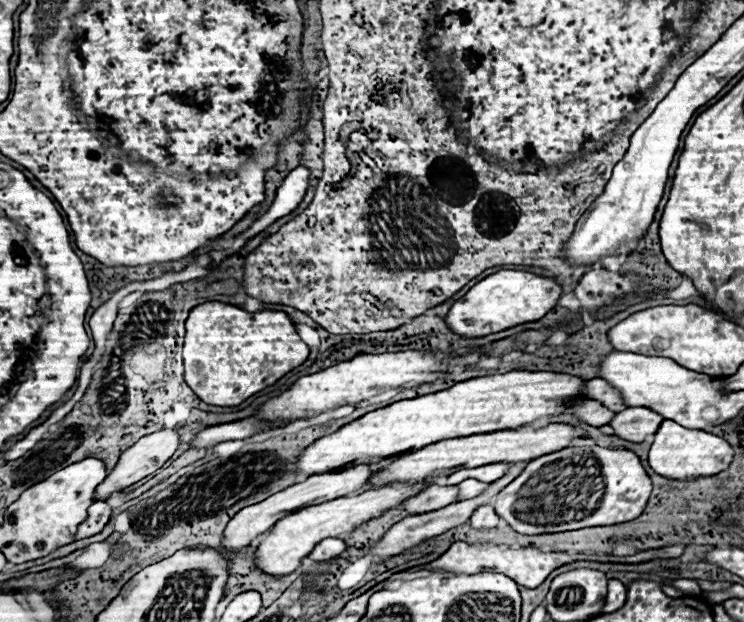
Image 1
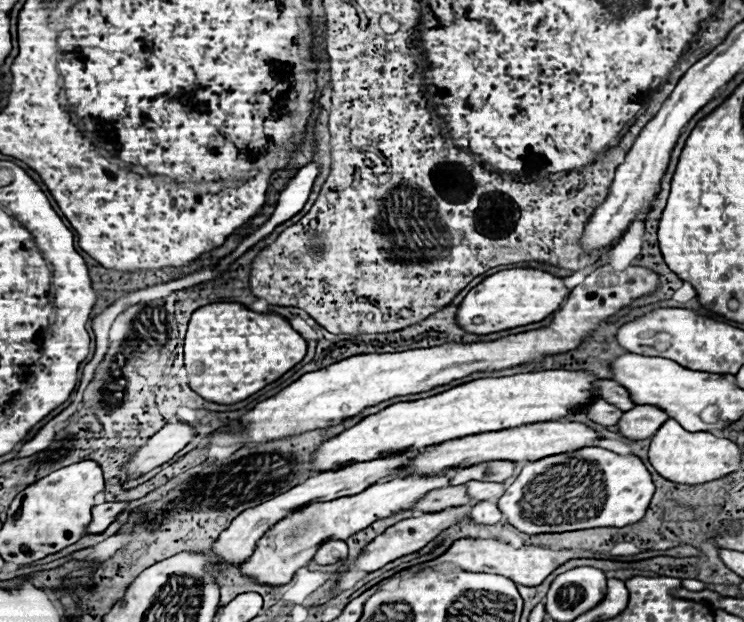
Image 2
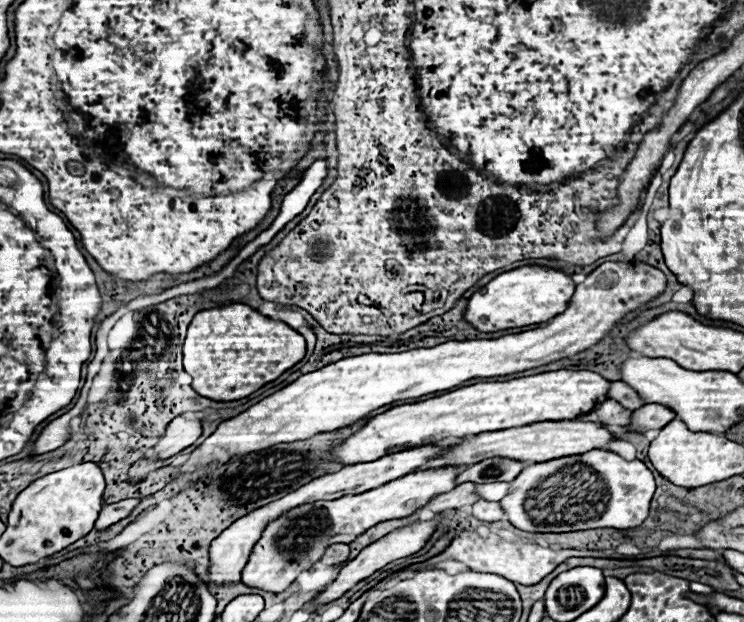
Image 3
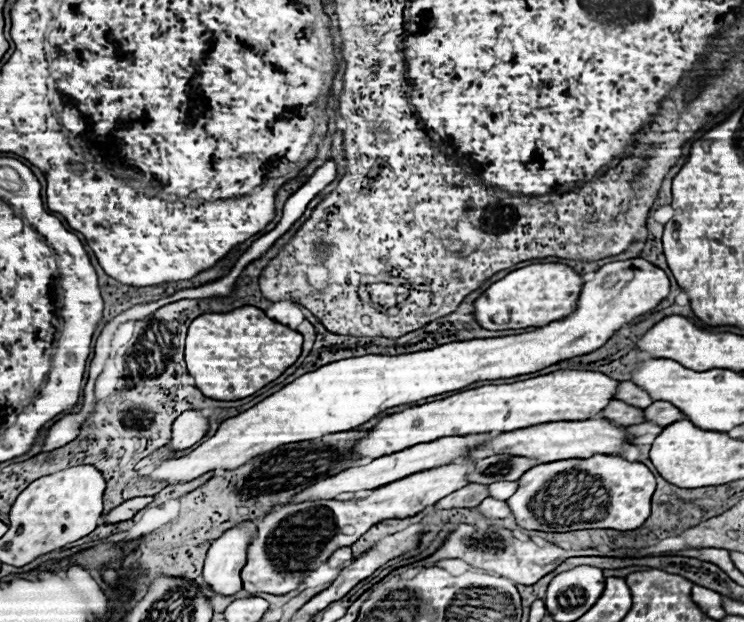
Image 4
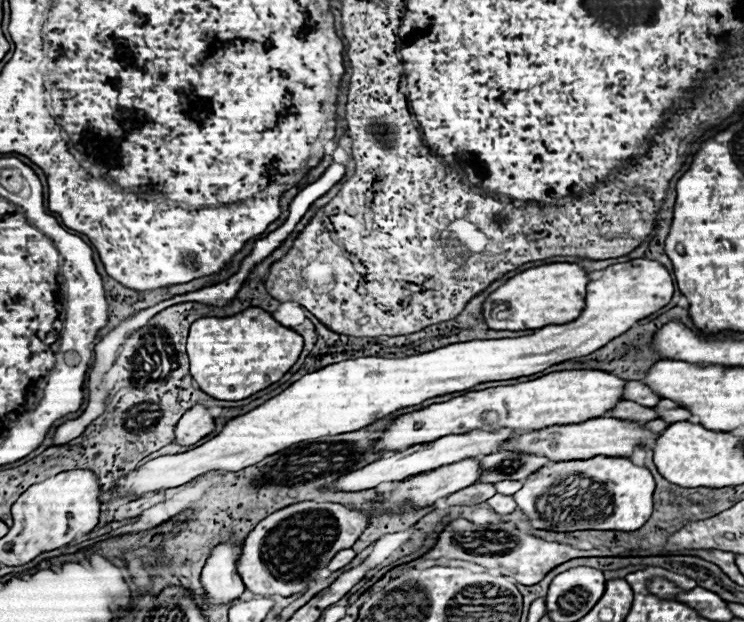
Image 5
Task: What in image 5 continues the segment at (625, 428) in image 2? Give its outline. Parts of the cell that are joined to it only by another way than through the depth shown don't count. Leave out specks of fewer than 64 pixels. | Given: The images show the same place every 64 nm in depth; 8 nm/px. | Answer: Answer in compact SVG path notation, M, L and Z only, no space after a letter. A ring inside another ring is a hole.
M660 400L656 406L654 406L654 410L660 414L660 418L662 420L666 420L666 422L680 422L680 420L684 420L684 418L692 418L692 414L690 414L690 410L688 408L682 408L678 402L674 402L674 400Z

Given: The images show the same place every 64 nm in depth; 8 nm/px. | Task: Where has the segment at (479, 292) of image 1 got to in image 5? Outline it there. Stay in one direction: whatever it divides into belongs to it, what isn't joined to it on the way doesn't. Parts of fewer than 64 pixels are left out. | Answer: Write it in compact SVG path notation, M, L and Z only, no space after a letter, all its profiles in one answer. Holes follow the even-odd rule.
M556 262L530 268L516 274L488 296L488 300L484 302L484 318L494 330L538 330L550 324L572 322L584 310L584 294L588 282L588 272L578 264ZM508 308L514 310L514 316L508 320L500 320L498 312Z

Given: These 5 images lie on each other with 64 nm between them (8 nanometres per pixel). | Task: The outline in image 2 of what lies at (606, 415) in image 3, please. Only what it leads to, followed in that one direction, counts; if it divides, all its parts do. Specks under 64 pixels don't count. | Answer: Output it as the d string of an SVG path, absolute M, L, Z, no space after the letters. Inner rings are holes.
M596 398L594 402L590 402L584 412L590 416L590 420L594 420L594 422L598 422L602 426L616 426L620 422L622 414L624 414L622 410L618 410L616 406L608 404L602 398Z

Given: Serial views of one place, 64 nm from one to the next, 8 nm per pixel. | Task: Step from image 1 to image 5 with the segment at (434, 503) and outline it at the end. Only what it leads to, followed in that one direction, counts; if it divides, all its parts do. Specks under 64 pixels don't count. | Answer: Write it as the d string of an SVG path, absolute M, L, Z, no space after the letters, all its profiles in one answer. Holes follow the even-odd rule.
M476 482L468 488L462 488L454 494L448 496L448 506L474 506L480 502L486 502L488 498L492 498L496 494L494 484L484 484L484 482Z

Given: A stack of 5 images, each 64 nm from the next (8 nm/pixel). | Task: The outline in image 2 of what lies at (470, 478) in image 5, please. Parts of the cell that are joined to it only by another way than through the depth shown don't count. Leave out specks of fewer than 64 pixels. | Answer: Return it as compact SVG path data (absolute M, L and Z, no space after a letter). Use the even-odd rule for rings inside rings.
M432 474L432 476L404 476L394 478L384 484L370 486L368 490L344 496L330 502L314 502L308 506L300 506L294 512L290 512L286 518L276 522L260 540L254 550L254 554L240 566L242 574L252 578L256 584L266 586L284 586L292 580L298 568L306 566L310 560L314 560L316 550L320 544L328 540L348 540L352 534L368 528L376 520L390 518L392 514L398 514L402 510L410 510L416 502L420 502L428 492L450 486L450 474ZM300 546L314 546L314 548L300 548Z

